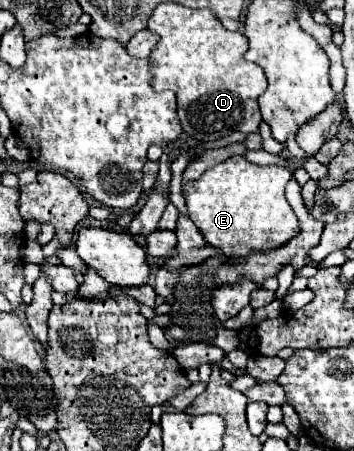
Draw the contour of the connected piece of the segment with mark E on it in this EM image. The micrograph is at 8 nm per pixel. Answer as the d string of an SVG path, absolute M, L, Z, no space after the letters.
M232 156L214 168L208 168L198 180L186 182L182 186L182 194L186 198L190 220L198 226L210 246L220 248L226 256L248 256L250 252L266 252L284 246L300 232L298 218L284 198L284 188L290 178L292 174L282 166L256 166L250 164L244 156Z

